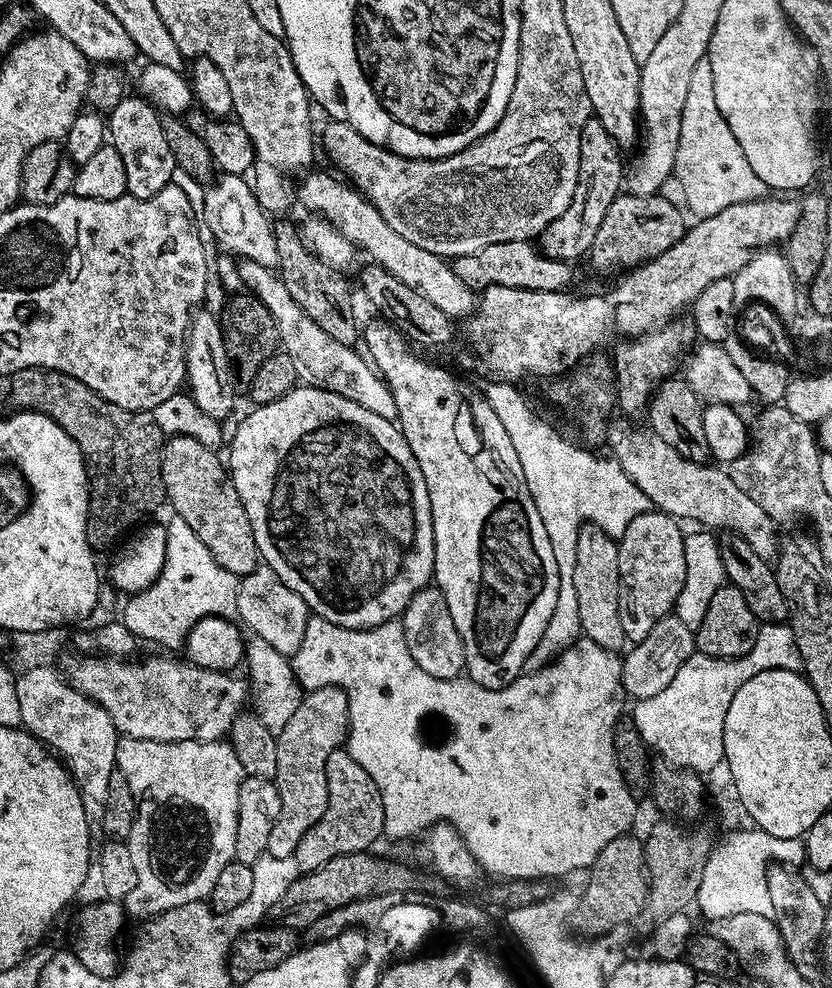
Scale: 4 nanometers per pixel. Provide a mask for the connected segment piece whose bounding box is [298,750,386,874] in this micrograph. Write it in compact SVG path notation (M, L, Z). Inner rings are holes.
M345 750L336 752L334 758L330 758L328 763L328 777L330 778L330 798L318 814L314 822L310 822L306 834L302 834L302 842L298 849L300 867L305 873L315 874L322 872L335 862L351 852L367 852L375 849L379 840L385 839L384 827L386 826L386 802L382 802L382 790L378 790L378 782L362 770L362 766L356 761L355 755L351 751Z

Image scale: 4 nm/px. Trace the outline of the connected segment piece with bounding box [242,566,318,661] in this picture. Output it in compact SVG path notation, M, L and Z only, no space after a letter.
M271 566L256 572L242 589L245 610L258 626L258 630L262 630L262 634L266 634L266 638L270 638L270 642L274 642L274 646L278 646L284 656L299 661L318 619L314 605L302 598L302 594L298 594L298 590L294 590L294 586L284 581L282 574L278 574Z

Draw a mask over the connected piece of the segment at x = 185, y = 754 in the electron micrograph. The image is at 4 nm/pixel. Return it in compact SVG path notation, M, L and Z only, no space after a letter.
M133 740L126 748L126 763L134 784L134 798L136 799L136 821L132 823L130 829L130 835L132 835L130 847L138 862L138 874L140 875L138 886L130 897L130 906L145 926L155 926L164 923L165 920L176 920L177 915L188 912L196 905L213 903L218 890L218 878L222 878L226 866L230 866L238 858L238 794L242 794L242 782L246 782L250 773L228 740L182 742L181 744Z

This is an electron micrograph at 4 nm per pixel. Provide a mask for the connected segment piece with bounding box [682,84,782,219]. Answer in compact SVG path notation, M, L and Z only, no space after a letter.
M700 84L690 96L684 111L682 148L686 154L688 151L688 160L692 163L691 211L696 211L699 219L719 216L725 209L745 202L781 197L781 189L758 170L754 158L750 158L750 150L746 150L746 142L742 142L742 134L738 134L730 118L726 118L726 110L722 110L722 102L718 102L716 84Z

